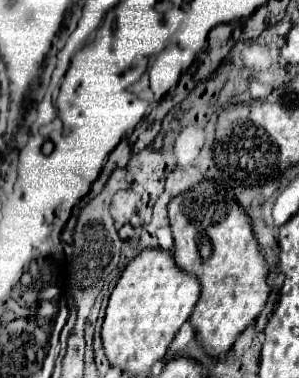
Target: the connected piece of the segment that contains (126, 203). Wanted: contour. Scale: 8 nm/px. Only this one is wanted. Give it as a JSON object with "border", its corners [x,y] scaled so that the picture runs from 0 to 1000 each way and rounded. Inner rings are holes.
{"border":[[[418,500],[418,505],[398,505],[378,532],[371,532],[371,569],[385,579],[391,595],[418,595],[431,590],[438,569],[452,563],[458,553],[458,532],[465,532],[465,511],[452,511],[445,500]]]}

